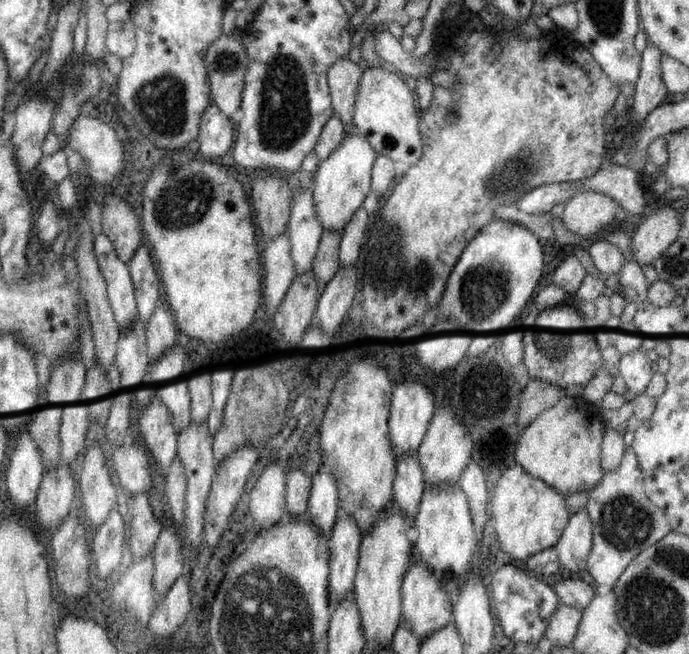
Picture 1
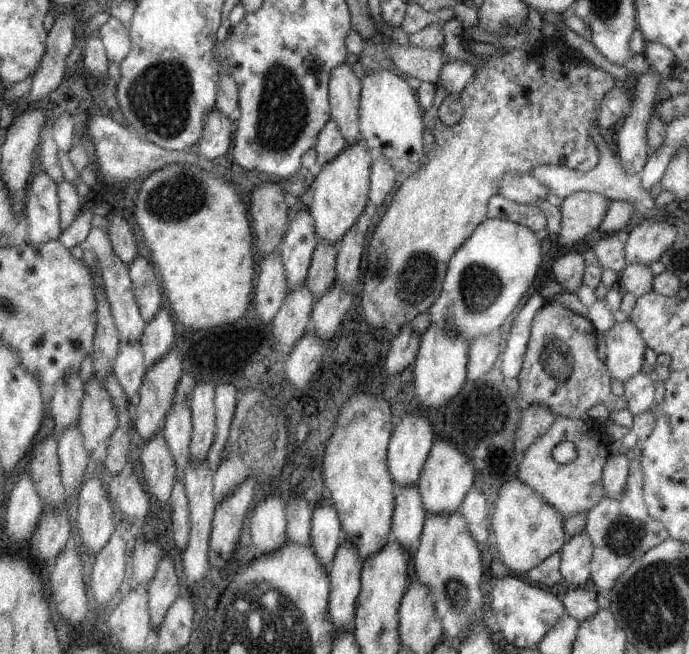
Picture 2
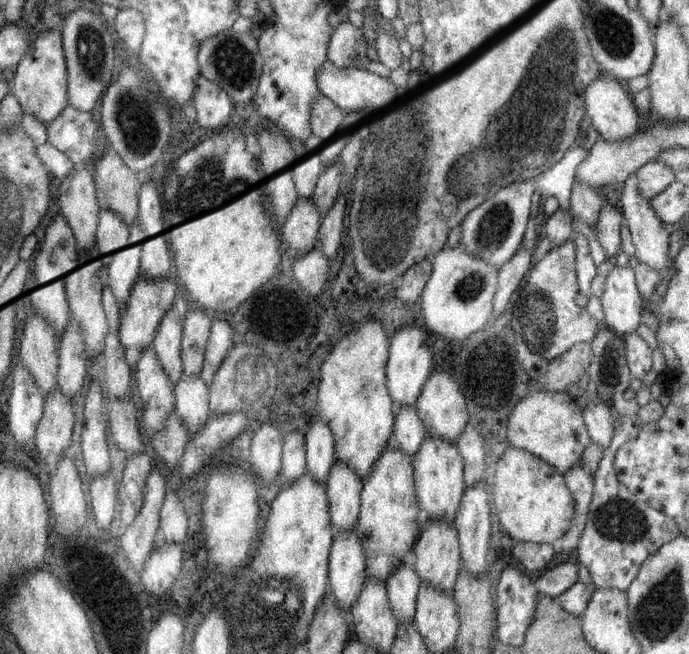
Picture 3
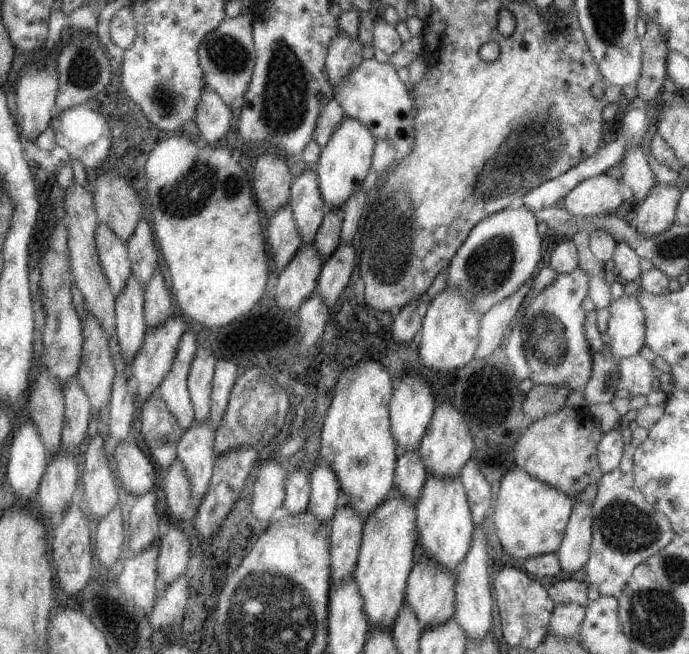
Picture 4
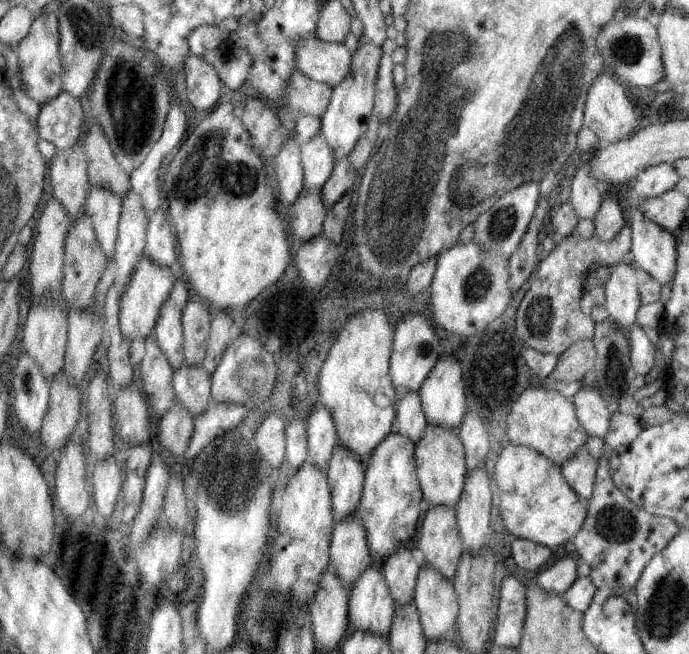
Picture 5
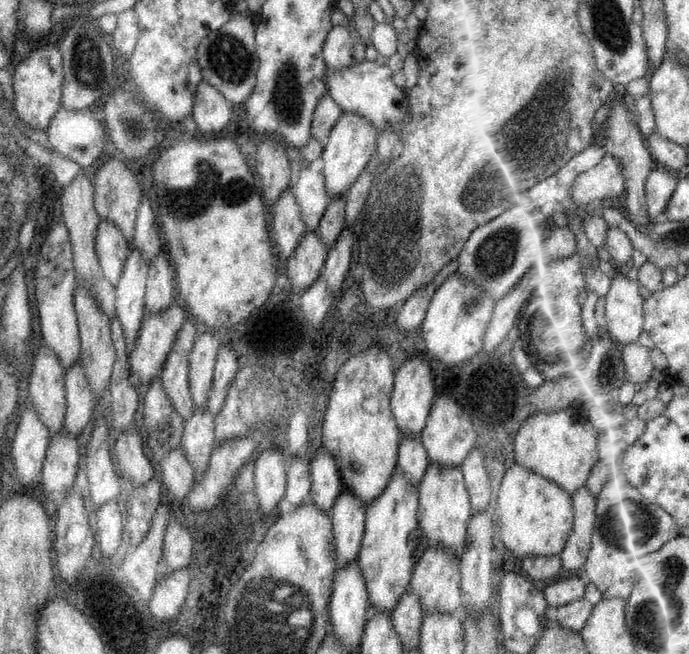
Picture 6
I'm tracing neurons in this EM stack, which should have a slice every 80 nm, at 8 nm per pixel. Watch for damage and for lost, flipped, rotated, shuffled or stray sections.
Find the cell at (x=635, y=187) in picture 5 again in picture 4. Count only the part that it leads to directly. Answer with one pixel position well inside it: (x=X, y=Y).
(x=658, y=211)

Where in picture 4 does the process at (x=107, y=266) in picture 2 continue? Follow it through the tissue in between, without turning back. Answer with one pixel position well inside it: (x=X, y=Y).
(x=112, y=251)

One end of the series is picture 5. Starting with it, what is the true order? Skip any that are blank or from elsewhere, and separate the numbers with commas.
5, 3, 6, 4, 1, 2

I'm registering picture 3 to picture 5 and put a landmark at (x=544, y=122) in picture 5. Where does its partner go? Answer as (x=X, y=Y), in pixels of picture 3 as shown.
(x=537, y=109)

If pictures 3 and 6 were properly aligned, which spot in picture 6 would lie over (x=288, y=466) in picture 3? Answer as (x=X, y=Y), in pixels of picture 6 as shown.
(x=293, y=476)

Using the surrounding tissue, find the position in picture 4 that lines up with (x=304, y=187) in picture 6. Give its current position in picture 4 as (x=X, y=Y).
(x=302, y=182)

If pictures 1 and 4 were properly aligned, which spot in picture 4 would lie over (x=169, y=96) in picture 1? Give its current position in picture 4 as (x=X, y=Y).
(x=168, y=90)

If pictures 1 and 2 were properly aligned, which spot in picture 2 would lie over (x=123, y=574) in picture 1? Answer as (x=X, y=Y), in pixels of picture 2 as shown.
(x=124, y=584)

